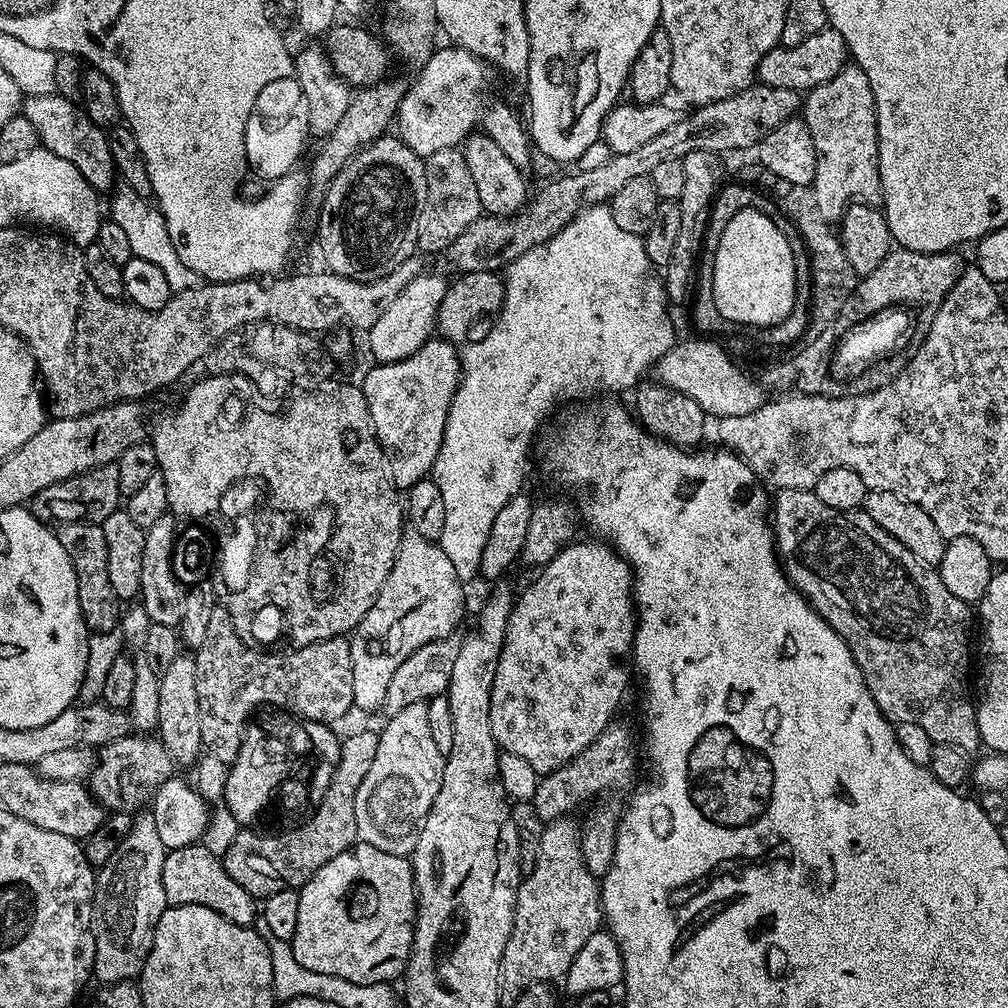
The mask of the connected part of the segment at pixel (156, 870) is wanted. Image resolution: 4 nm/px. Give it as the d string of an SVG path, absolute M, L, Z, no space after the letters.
M144 810L133 819L130 834L122 838L118 850L114 850L114 854L110 854L108 861L96 872L92 899L92 929L96 935L94 976L100 979L101 985L135 981L144 969L158 918L162 918L170 906L166 889L162 886L165 851L151 811Z

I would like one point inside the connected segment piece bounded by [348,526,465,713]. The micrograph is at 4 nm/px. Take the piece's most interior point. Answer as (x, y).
(421, 601)

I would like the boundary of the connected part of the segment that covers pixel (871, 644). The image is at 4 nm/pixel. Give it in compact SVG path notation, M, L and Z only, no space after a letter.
M781 488L775 495L770 504L770 523L784 575L850 646L880 713L893 725L918 722L933 744L953 744L969 754L979 753L982 745L976 704L973 693L968 693L972 624L974 628L970 605L954 598L935 567L914 558L902 542L890 538L864 511L834 510L807 488Z

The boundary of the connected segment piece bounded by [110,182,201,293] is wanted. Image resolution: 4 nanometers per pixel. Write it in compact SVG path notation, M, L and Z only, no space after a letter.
M123 182L115 185L111 196L110 218L114 222L118 222L118 226L122 226L122 231L126 233L126 239L130 242L133 256L146 258L146 262L154 262L154 266L158 266L162 270L162 274L166 274L166 282L170 282L173 293L190 290L201 283L200 276L194 274L194 270L190 270L190 266L186 266L186 262L182 262L182 258L178 258L173 244L170 243L170 234L166 234L164 216L151 199L139 196L137 192L130 190L128 184Z

